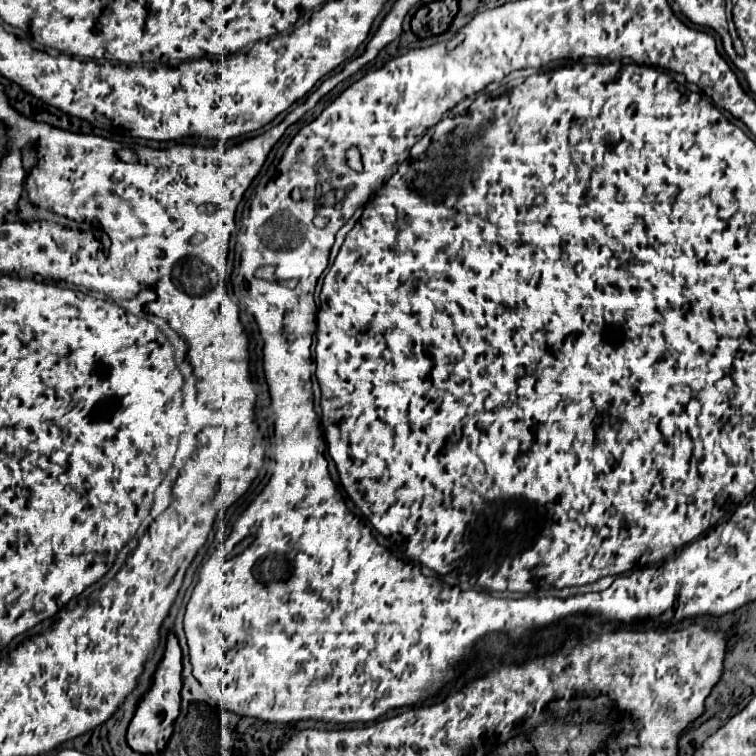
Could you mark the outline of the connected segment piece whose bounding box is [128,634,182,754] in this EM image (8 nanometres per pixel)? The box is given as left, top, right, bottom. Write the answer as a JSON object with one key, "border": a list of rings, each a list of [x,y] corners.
{"border":[[[170,634],[166,644],[164,660],[160,662],[150,692],[142,698],[130,726],[128,726],[128,746],[138,754],[158,754],[166,748],[172,732],[174,722],[180,714],[180,688],[182,688],[182,650],[174,634]]]}

